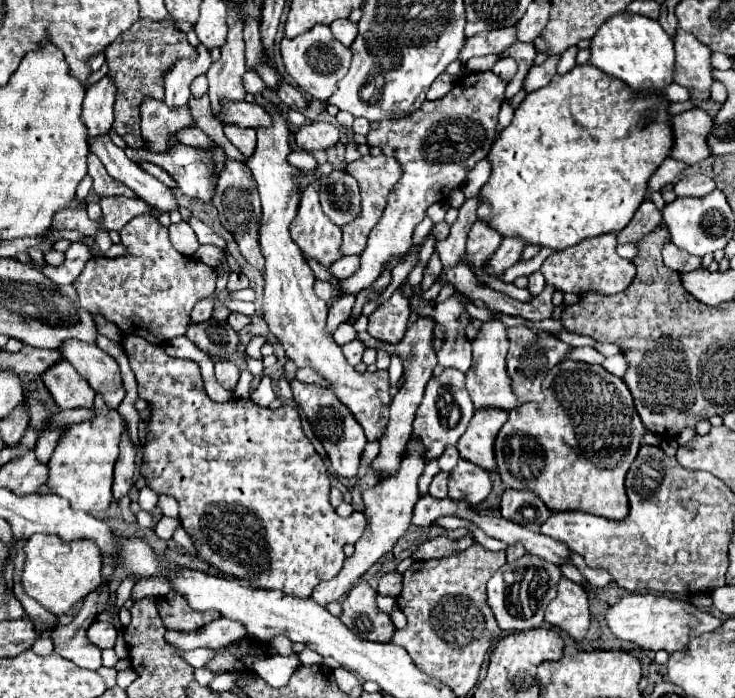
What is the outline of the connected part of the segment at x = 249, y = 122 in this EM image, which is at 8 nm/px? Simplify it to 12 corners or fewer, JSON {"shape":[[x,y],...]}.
{"shape":[[224,101],[226,123],[266,127],[270,113],[258,103]]}

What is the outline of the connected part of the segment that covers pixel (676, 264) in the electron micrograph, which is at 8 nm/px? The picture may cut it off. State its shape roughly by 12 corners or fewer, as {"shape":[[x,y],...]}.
{"shape":[[678,247],[662,249],[664,265],[678,273],[700,267],[700,257]]}

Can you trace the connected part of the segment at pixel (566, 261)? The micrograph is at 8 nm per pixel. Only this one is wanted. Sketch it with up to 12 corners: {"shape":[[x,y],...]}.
{"shape":[[616,237],[552,251],[540,271],[562,293],[616,295],[636,265]]}

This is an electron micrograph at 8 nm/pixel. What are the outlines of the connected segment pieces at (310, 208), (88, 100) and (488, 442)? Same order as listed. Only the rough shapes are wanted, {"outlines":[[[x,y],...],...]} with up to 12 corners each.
{"outlines":[[[320,181],[300,189],[290,235],[322,265],[340,259],[342,231],[322,213]],[[110,75],[88,85],[82,121],[104,135],[114,121],[118,91]],[[476,409],[458,439],[462,459],[494,471],[506,409]]]}

